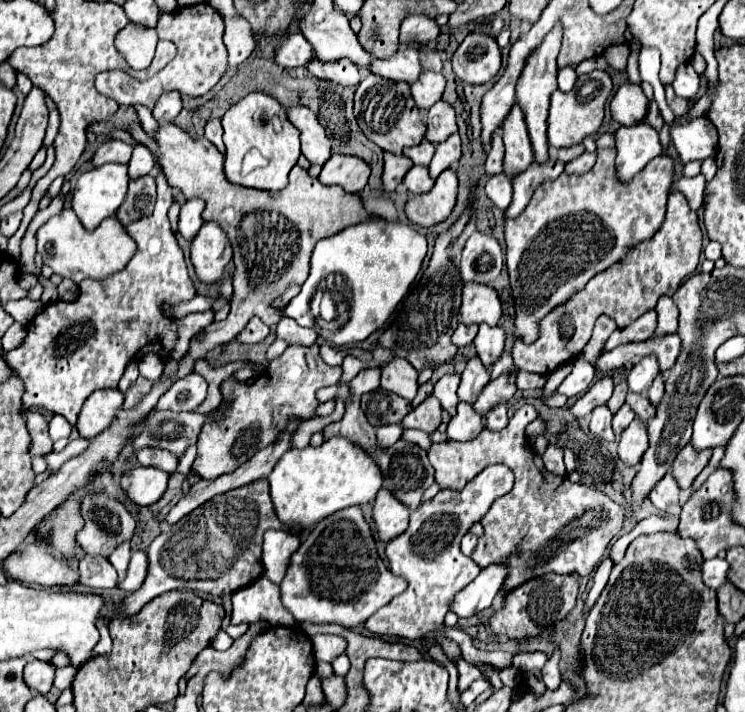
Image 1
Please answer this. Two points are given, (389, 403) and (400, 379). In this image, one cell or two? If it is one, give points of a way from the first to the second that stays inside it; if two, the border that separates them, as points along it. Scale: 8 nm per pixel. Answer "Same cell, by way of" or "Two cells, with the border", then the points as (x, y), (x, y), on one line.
Two cells, with the border (382, 389), (391, 391), (404, 399), (412, 400), (417, 395), (419, 386)

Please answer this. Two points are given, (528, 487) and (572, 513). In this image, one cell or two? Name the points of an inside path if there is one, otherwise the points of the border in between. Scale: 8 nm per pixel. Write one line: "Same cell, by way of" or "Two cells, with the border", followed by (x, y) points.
Same cell, by way of (551, 496)

